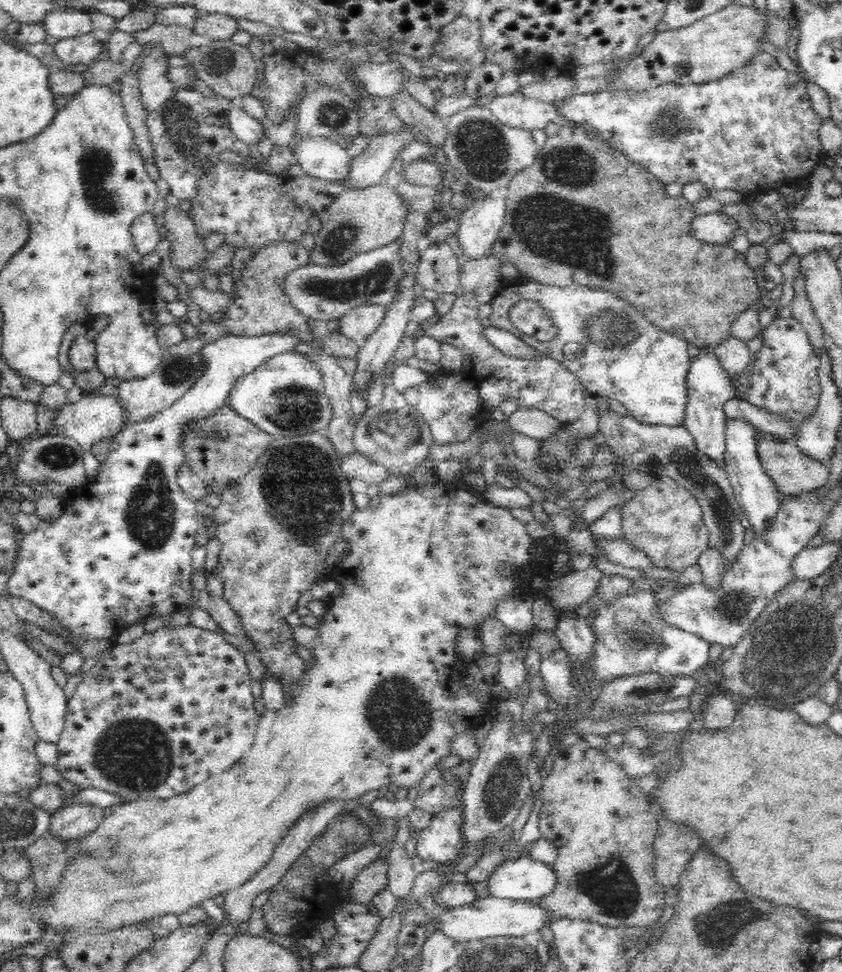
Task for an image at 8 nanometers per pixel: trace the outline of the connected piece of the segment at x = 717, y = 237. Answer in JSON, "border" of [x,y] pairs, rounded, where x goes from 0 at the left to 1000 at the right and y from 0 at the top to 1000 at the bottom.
{"border":[[[862,217],[828,221],[819,233],[819,239],[824,244],[829,244],[829,247],[854,254],[867,254],[876,237],[879,227]]]}

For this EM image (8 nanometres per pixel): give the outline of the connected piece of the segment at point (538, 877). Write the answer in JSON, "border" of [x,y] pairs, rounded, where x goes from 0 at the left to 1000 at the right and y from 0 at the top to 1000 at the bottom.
{"border":[[[621,879],[595,889],[578,903],[582,921],[605,925],[641,926],[663,912],[657,891]]]}

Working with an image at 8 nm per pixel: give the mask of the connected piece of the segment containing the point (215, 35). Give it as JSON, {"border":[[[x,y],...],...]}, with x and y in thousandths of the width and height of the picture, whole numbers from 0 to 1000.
{"border":[[[236,11],[232,17],[230,29],[235,35],[248,37],[251,41],[273,41],[287,27],[281,20],[266,14]]]}

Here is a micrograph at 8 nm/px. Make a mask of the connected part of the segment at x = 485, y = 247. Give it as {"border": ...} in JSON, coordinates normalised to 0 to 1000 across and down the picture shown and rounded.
{"border":[[[582,202],[562,206],[545,225],[542,240],[551,265],[581,264],[600,227],[600,207]]]}

